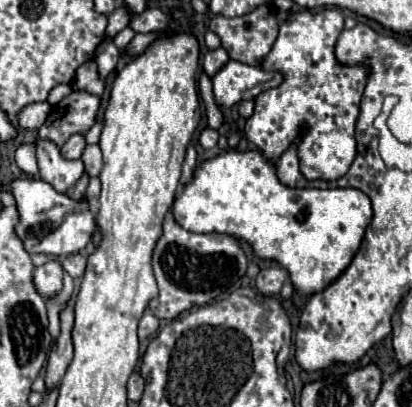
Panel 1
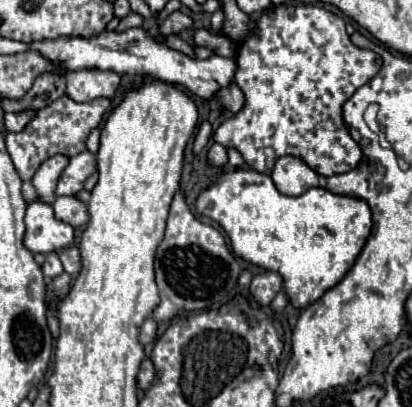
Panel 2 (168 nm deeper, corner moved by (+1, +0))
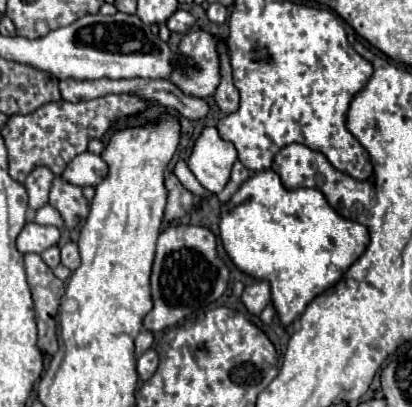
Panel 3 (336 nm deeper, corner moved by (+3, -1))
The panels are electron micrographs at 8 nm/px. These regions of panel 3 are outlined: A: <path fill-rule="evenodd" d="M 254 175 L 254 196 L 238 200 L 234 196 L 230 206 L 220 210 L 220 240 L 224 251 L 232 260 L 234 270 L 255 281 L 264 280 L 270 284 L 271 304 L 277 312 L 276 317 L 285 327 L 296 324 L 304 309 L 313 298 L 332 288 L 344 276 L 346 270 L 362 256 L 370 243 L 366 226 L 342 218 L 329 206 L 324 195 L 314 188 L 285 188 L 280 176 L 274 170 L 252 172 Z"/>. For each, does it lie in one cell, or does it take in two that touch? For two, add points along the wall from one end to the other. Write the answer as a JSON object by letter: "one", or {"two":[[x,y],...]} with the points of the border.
{"A":"one"}

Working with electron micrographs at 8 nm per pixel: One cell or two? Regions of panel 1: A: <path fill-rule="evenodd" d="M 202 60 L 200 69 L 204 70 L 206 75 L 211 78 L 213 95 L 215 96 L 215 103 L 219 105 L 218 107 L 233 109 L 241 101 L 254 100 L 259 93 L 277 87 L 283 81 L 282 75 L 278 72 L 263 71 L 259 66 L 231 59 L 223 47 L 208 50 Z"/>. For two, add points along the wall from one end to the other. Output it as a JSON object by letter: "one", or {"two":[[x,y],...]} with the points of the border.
{"A":{"two":[[230,58],[220,68],[211,78]]}}

